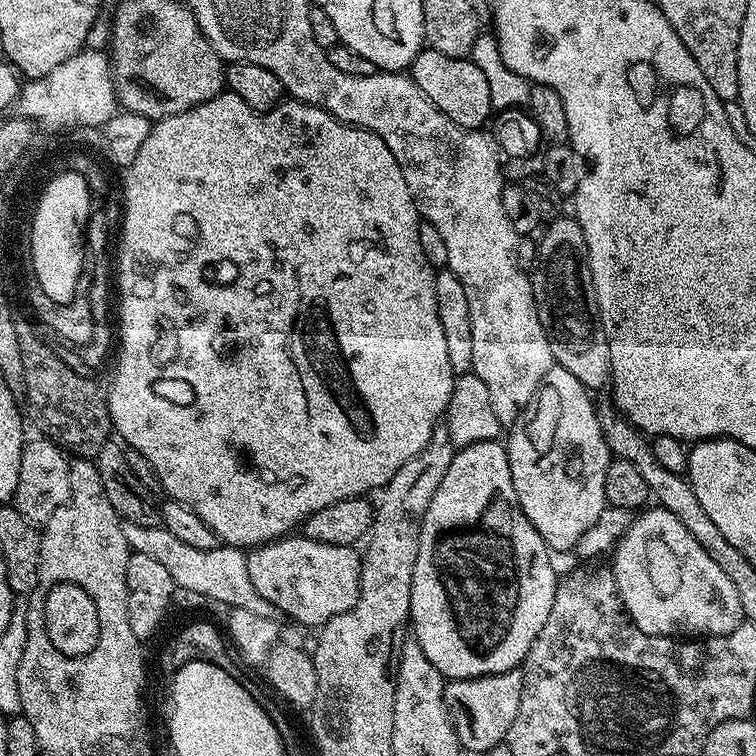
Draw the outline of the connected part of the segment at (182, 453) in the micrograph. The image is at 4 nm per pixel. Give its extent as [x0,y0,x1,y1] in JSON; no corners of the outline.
[106,90,456,550]

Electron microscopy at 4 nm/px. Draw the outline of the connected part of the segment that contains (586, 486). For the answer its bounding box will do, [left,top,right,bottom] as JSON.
[506,366,614,553]

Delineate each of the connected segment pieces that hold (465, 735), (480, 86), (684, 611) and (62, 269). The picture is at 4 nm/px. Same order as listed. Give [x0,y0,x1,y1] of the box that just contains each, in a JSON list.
[[444,671,523,754],[410,46,494,130],[610,510,744,638],[34,172,93,304]]

